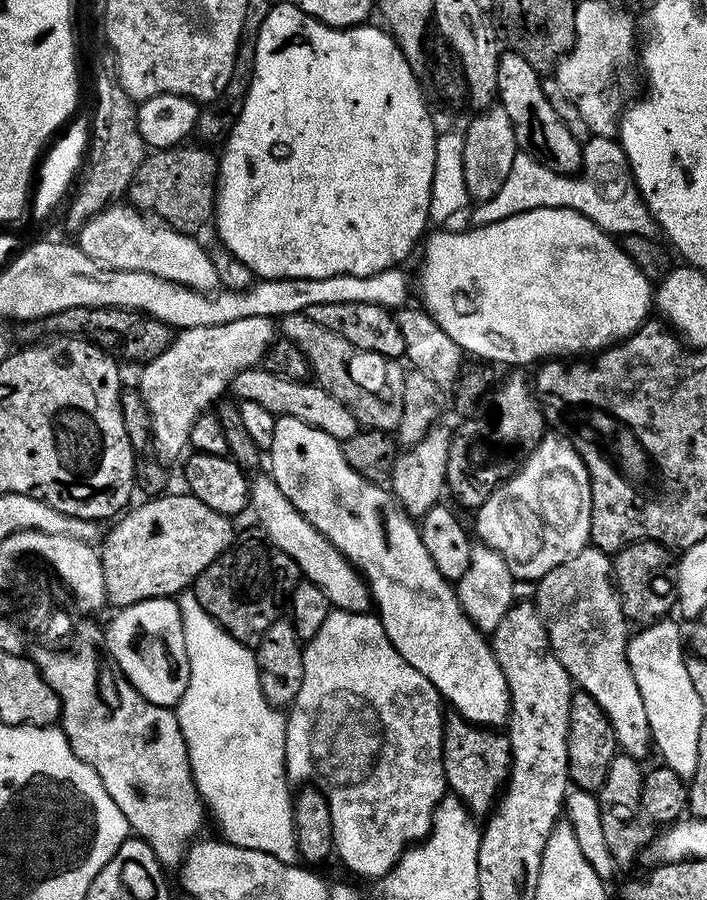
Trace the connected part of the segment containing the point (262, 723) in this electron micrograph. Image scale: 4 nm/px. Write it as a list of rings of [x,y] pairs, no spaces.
[[[185,590],[178,597],[180,613],[182,614],[182,630],[186,638],[186,654],[188,655],[188,685],[182,694],[179,704],[175,705],[174,711],[178,722],[182,726],[182,734],[186,738],[186,746],[188,747],[188,757],[190,758],[190,766],[192,767],[192,780],[196,784],[196,789],[201,800],[204,801],[204,807],[207,815],[216,823],[216,828],[221,837],[234,846],[246,846],[250,850],[262,850],[266,854],[274,854],[274,858],[278,858],[287,864],[293,863],[297,859],[296,851],[296,831],[294,830],[294,822],[292,821],[292,798],[293,793],[288,792],[290,789],[290,781],[284,771],[284,722],[285,713],[279,707],[269,704],[268,699],[262,694],[262,686],[260,685],[260,671],[256,665],[256,653],[243,640],[237,640],[235,636],[226,631],[216,619],[210,614],[206,614],[206,610],[202,610],[202,602],[198,602],[195,591]]]

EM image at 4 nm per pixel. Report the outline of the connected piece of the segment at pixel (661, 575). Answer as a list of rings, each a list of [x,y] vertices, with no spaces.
[[[637,540],[612,556],[612,574],[624,615],[637,629],[649,628],[677,607],[676,573],[673,553],[656,540]]]

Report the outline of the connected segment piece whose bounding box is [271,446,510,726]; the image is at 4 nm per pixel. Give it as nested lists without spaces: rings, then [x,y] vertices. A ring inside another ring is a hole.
[[[336,446],[333,452],[325,454],[321,460],[312,460],[308,465],[304,465],[307,462],[308,456],[304,452],[288,452],[283,456],[282,453],[273,451],[271,453],[272,460],[276,464],[280,464],[285,460],[286,463],[292,464],[289,468],[284,468],[280,472],[279,479],[282,481],[282,487],[284,493],[290,498],[290,502],[319,530],[330,543],[337,548],[337,550],[353,565],[357,572],[359,572],[364,580],[367,581],[368,588],[371,592],[371,599],[374,601],[375,611],[378,613],[380,621],[384,623],[384,629],[386,630],[391,642],[402,655],[410,662],[410,666],[414,666],[414,670],[418,670],[425,676],[426,679],[435,686],[440,692],[441,697],[445,701],[448,700],[453,704],[455,711],[464,719],[469,720],[471,724],[479,724],[481,726],[500,726],[508,719],[508,703],[510,702],[510,694],[508,693],[508,683],[506,682],[506,674],[502,672],[502,666],[498,662],[496,657],[496,651],[492,648],[489,637],[485,633],[481,632],[476,627],[475,622],[464,613],[464,607],[460,605],[460,600],[456,596],[456,589],[453,585],[443,576],[438,574],[438,566],[434,566],[433,560],[430,558],[430,554],[426,554],[426,546],[422,546],[422,538],[420,537],[420,529],[417,521],[413,517],[409,516],[403,508],[393,499],[391,491],[387,487],[371,484],[366,478],[359,476],[354,469],[349,466],[344,457],[343,447]]]

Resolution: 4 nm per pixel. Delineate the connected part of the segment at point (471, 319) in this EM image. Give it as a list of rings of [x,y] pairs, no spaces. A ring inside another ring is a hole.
[[[531,209],[493,224],[480,227],[468,226],[465,232],[436,232],[430,236],[423,241],[424,257],[420,260],[420,296],[424,299],[422,307],[425,312],[432,315],[434,322],[438,322],[438,326],[442,326],[442,330],[446,330],[446,334],[450,334],[450,338],[454,338],[454,342],[458,342],[458,346],[465,353],[473,352],[471,354],[473,357],[484,362],[497,360],[500,364],[535,365],[549,358],[572,358],[577,354],[596,354],[614,344],[619,344],[621,340],[627,340],[632,333],[637,332],[645,320],[649,319],[654,308],[653,281],[648,280],[646,274],[642,274],[642,270],[638,270],[638,266],[624,253],[623,247],[611,235],[574,209]]]

